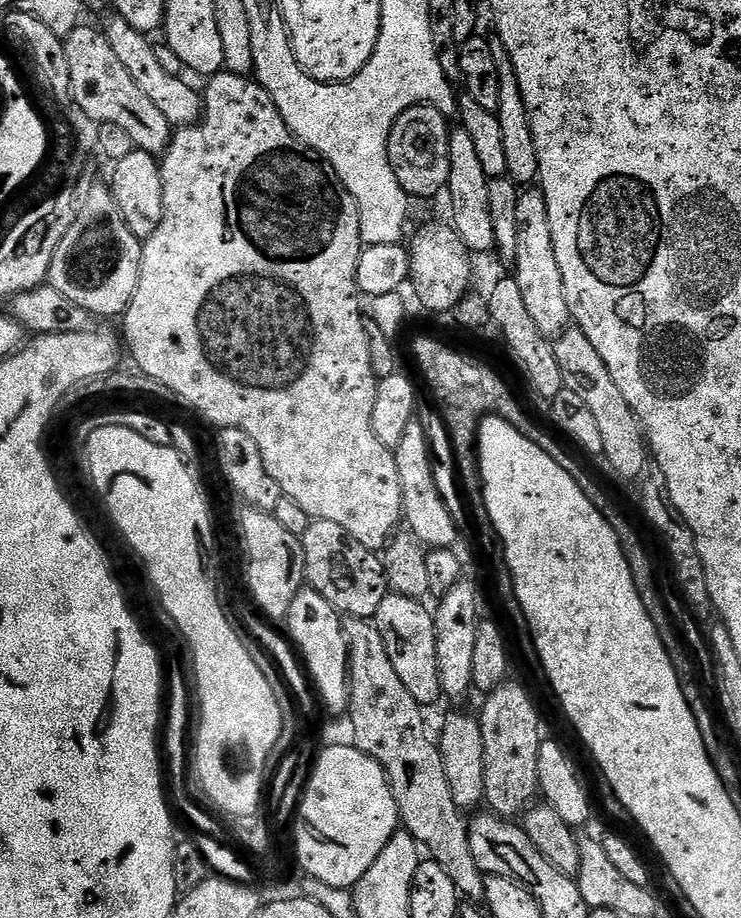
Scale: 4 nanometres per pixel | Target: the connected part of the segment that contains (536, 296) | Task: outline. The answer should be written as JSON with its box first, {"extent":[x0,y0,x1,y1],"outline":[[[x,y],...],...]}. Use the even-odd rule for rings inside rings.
{"extent":[514,186,571,338],"outline":[[[528,186],[519,193],[515,209],[517,226],[517,254],[514,261],[514,279],[525,299],[526,310],[534,326],[544,336],[556,338],[569,327],[571,312],[566,302],[562,274],[558,270],[558,254],[554,254],[554,234],[550,234],[550,214],[546,210],[546,198],[539,187]]]}

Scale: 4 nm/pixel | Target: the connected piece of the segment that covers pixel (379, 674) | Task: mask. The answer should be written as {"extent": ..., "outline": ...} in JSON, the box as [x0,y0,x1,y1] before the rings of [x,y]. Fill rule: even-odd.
{"extent":[343,616,484,902],"outline":[[[357,616],[347,617],[343,621],[344,639],[348,642],[348,710],[352,716],[351,743],[370,758],[374,758],[384,768],[388,776],[388,785],[394,794],[394,802],[398,806],[400,823],[403,831],[413,836],[421,849],[446,870],[460,891],[461,897],[468,902],[480,902],[484,899],[484,878],[478,862],[474,862],[474,854],[470,854],[470,838],[468,837],[469,821],[463,820],[462,810],[454,802],[450,794],[450,782],[446,782],[446,766],[442,766],[442,754],[437,741],[428,737],[428,728],[424,725],[425,709],[414,702],[410,690],[398,678],[394,666],[390,663],[390,654],[386,654],[386,646],[382,634],[371,619],[363,620]]]}

